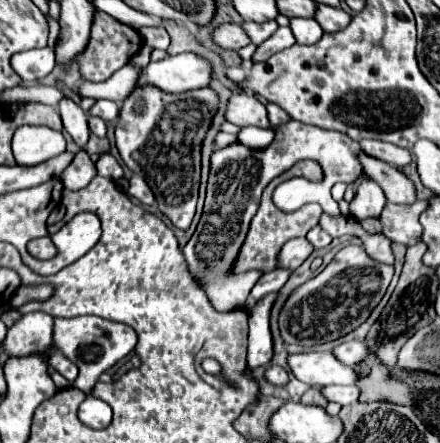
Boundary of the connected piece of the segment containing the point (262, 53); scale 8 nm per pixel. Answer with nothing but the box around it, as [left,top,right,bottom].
[253,28,295,62]

